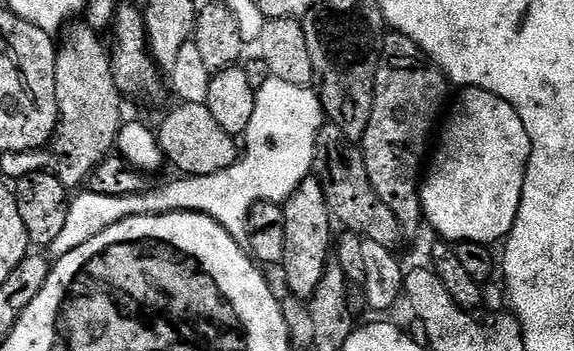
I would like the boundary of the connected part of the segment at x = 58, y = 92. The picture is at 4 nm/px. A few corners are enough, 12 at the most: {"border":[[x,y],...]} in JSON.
{"border":[[86,22],[55,49],[53,171],[68,190],[112,155],[125,97]]}

